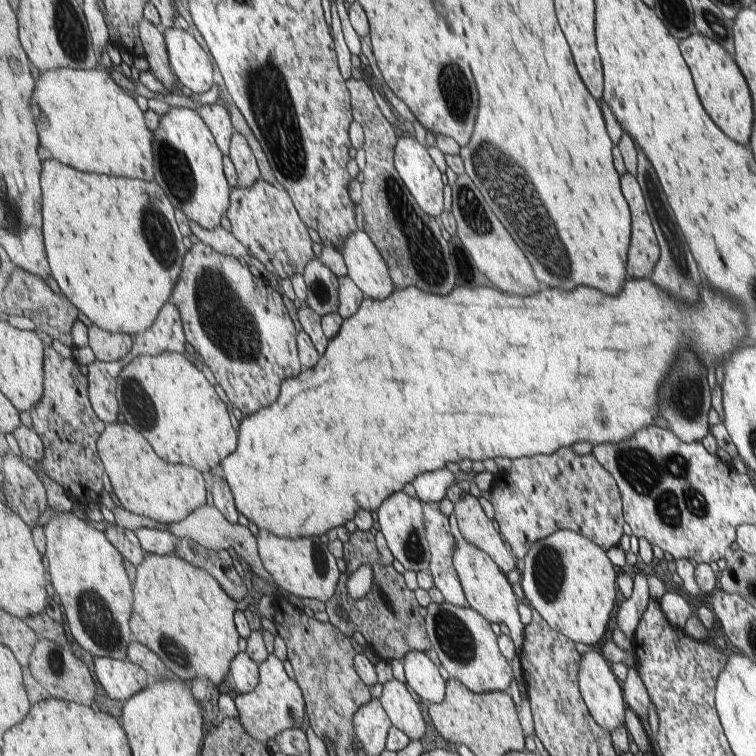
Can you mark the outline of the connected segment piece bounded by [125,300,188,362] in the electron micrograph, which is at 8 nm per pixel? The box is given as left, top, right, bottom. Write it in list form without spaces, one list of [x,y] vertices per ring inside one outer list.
[[[172,300],[161,309],[153,326],[140,336],[133,350],[126,356],[127,362],[141,355],[160,355],[164,352],[185,353],[188,339],[179,307]]]

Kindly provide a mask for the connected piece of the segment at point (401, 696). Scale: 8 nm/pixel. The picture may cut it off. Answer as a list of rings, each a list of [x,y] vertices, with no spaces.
[[[393,678],[382,686],[379,700],[392,719],[393,725],[405,732],[410,740],[421,741],[426,736],[427,724],[417,700],[407,688],[408,684]]]

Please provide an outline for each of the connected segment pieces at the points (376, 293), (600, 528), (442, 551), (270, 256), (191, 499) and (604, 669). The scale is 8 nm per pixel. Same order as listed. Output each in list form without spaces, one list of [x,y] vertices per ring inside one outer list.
[[[354,232],[341,248],[341,254],[347,266],[348,275],[361,287],[367,298],[384,301],[397,290],[388,262],[383,258],[374,240],[367,236],[367,232]]]
[[[574,447],[560,448],[552,455],[537,455],[511,460],[511,466],[506,472],[499,472],[493,484],[493,490],[486,496],[495,510],[494,521],[500,534],[509,543],[513,555],[517,559],[525,559],[529,548],[535,542],[548,538],[557,530],[569,529],[592,539],[603,550],[621,544],[624,518],[624,503],[619,484],[605,469],[605,466],[595,458],[595,455],[581,456],[574,451]]]
[[[423,502],[425,522],[428,526],[427,538],[431,547],[431,574],[435,578],[434,586],[441,590],[446,601],[461,608],[469,607],[464,587],[454,564],[457,550],[457,536],[453,532],[453,517],[441,512],[439,502]]]
[[[261,178],[252,187],[232,188],[226,218],[233,236],[279,280],[292,279],[299,273],[303,275],[308,264],[316,259],[309,227],[283,185],[275,186]]]
[[[111,423],[101,435],[98,449],[113,493],[126,510],[159,523],[181,523],[207,504],[207,484],[196,467],[167,462],[157,454],[148,438],[133,425]]]
[[[591,647],[585,654],[581,654],[580,688],[589,711],[600,726],[607,728],[609,732],[615,732],[621,726],[626,727],[626,711],[629,707],[625,702],[623,684],[613,673],[612,664],[602,652],[597,652]]]

